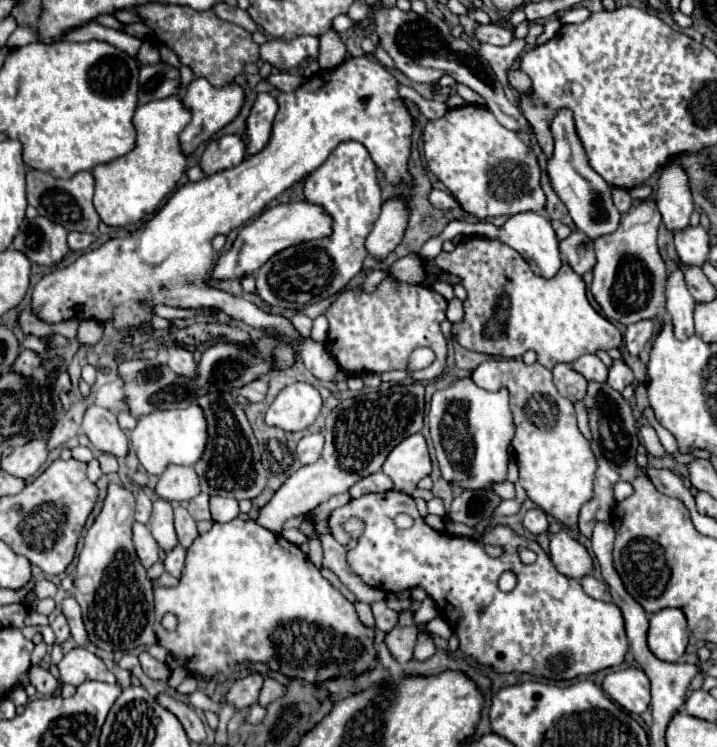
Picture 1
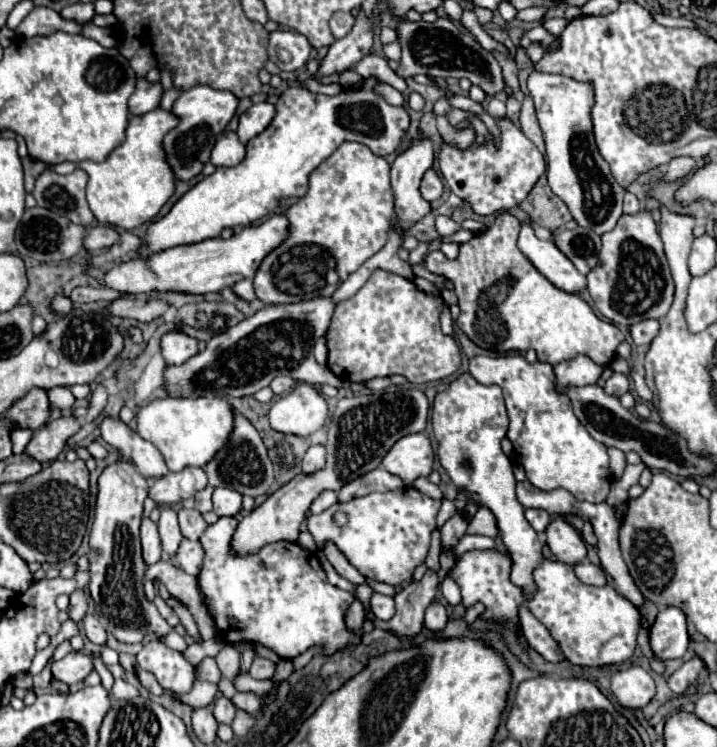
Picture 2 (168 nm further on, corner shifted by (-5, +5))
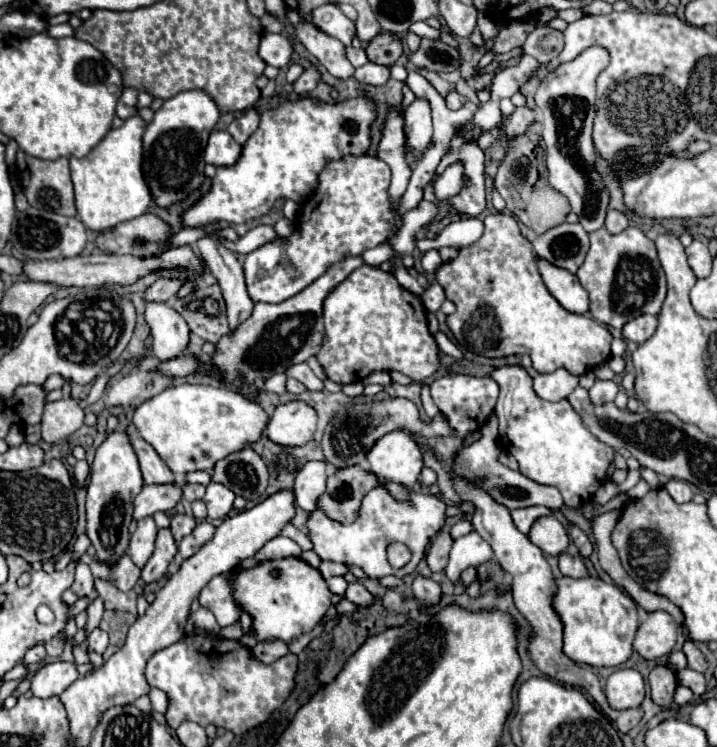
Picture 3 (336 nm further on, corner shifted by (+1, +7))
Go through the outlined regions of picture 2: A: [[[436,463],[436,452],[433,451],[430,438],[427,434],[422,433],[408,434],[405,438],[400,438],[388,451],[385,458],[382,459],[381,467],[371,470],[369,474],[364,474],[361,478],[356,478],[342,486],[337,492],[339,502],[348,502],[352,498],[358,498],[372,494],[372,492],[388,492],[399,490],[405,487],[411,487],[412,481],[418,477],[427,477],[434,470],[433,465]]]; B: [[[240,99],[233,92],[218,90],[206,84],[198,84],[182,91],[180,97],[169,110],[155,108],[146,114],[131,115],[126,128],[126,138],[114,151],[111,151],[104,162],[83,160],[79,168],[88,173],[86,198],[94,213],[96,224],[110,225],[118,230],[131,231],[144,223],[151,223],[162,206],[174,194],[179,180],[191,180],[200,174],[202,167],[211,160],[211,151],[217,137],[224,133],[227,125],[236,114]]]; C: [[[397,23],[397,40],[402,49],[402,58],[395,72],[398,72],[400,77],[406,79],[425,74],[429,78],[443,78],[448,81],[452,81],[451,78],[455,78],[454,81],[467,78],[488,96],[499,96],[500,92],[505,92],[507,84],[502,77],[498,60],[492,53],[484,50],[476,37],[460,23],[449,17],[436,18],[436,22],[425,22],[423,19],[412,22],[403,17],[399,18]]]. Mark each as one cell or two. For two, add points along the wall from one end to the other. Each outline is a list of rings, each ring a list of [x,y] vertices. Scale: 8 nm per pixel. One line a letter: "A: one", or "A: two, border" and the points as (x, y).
A: two, border (381, 467), (395, 473), (405, 486)
B: two, border (170, 111), (179, 118), (179, 121), (162, 139), (162, 148), (177, 180)
C: one

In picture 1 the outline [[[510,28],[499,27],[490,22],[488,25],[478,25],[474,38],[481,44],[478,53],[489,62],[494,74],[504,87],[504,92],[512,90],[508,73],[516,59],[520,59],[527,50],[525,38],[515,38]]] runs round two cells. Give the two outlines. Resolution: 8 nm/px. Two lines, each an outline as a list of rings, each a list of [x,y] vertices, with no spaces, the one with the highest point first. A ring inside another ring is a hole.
[[[490,22],[488,25],[478,25],[474,33],[474,38],[476,38],[479,43],[504,46],[511,44],[511,42],[516,39],[513,33],[514,31],[510,30],[510,28],[499,27],[497,23],[494,24]]]
[[[518,38],[511,42],[509,45],[496,46],[489,43],[480,43],[481,47],[478,53],[489,62],[489,66],[493,69],[494,74],[499,79],[501,85],[504,87],[504,92],[512,90],[508,73],[512,70],[511,66],[515,63],[516,59],[520,59],[523,52],[527,50],[525,38]]]

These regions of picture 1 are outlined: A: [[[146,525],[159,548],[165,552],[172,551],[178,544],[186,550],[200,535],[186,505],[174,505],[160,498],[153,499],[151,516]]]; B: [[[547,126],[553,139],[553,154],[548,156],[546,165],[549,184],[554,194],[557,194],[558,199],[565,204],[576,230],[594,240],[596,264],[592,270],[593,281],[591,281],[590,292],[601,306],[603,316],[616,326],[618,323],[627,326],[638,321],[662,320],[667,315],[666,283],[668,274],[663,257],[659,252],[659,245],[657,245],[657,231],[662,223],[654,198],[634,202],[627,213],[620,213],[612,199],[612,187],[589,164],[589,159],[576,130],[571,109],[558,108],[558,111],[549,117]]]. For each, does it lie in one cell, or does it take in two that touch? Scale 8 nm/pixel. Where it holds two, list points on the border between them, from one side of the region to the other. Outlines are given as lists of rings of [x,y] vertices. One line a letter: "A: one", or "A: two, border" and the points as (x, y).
A: two, border (175, 505), (173, 508), (173, 527), (178, 543)
B: two, border (622, 213), (615, 230), (598, 236), (594, 240)

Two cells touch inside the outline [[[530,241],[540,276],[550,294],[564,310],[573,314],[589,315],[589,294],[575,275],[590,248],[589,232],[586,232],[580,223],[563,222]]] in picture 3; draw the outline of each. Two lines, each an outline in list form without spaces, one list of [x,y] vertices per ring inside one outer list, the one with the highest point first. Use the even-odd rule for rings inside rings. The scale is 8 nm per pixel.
[[[563,222],[558,226],[554,226],[554,228],[550,228],[544,234],[532,238],[530,241],[535,259],[541,258],[546,262],[550,262],[553,266],[568,270],[570,273],[576,273],[584,259],[586,259],[590,248],[589,232],[586,232],[580,223]]]
[[[541,258],[536,259],[536,264],[544,285],[564,310],[573,314],[589,315],[589,294],[580,285],[575,273],[553,266]]]

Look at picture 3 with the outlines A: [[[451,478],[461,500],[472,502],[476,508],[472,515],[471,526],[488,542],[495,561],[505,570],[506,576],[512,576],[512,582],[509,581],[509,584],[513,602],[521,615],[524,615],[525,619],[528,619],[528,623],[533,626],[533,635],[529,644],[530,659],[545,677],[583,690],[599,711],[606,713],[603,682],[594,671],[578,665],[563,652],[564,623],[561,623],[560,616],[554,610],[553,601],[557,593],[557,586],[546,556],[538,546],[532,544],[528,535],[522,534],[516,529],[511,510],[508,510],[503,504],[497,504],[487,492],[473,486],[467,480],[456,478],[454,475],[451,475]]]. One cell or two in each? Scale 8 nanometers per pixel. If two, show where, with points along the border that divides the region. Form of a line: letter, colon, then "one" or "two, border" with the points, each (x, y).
A: one

